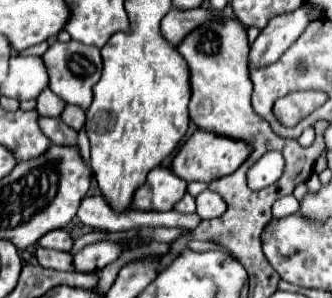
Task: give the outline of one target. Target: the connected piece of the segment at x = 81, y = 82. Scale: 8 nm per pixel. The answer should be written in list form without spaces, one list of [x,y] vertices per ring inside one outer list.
[[[56,41],[44,55],[44,65],[48,69],[50,75],[50,89],[68,105],[76,105],[76,107],[84,107],[84,111],[90,107],[92,103],[92,87],[98,83],[100,73],[102,73],[102,57],[100,57],[100,49],[98,47],[90,47],[90,45],[82,45],[78,41],[68,41],[68,43],[60,43]]]

